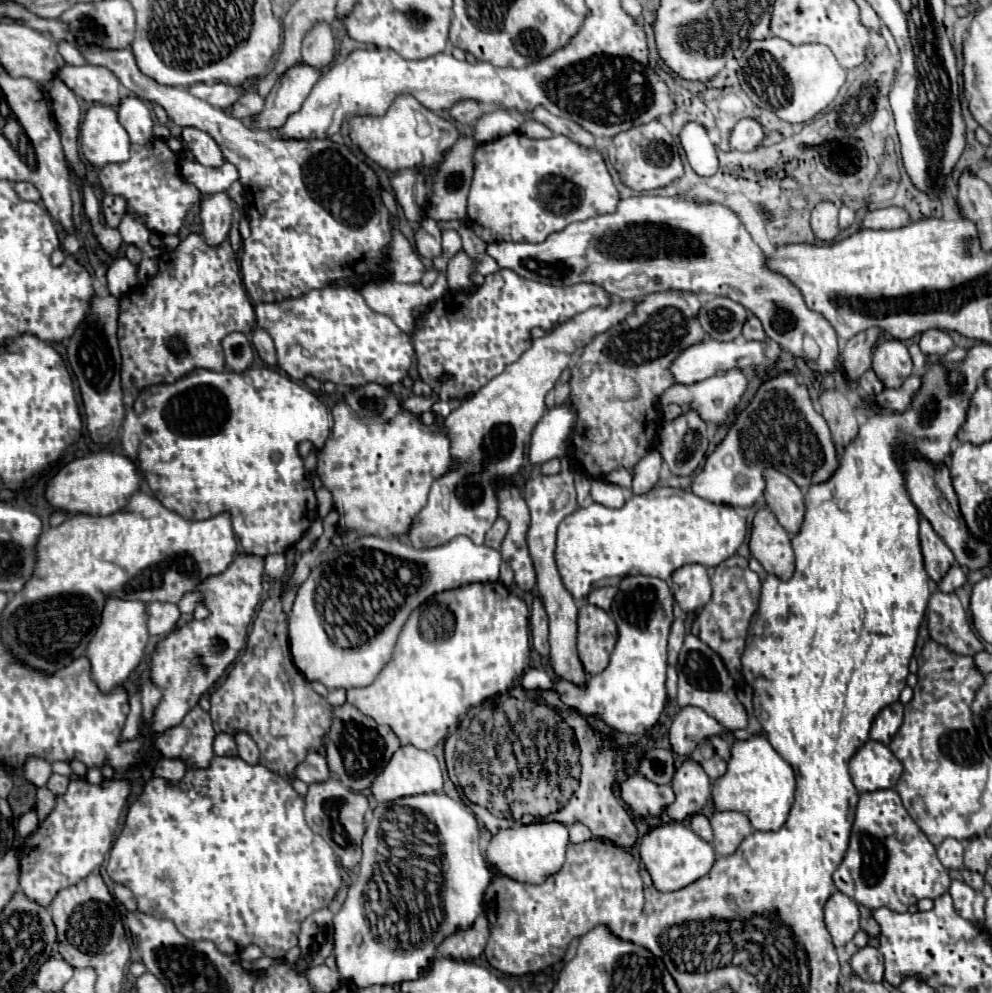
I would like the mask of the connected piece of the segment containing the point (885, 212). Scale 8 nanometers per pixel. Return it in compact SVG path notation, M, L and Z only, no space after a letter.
M880 208L880 210L870 210L864 218L864 228L872 228L872 230L892 230L892 228L902 228L908 226L910 214L904 208Z

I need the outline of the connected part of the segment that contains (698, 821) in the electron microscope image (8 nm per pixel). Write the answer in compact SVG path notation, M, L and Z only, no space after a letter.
M696 814L696 816L692 816L690 826L692 826L692 830L694 830L702 840L712 842L712 828L710 828L710 822L708 822L708 818L706 818L704 814Z

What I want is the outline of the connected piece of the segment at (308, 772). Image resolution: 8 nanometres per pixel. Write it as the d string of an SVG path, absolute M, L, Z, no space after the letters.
M314 752L306 756L306 760L296 768L294 776L304 780L306 784L320 784L320 782L328 782L328 778L332 778L332 772L328 770L326 758Z

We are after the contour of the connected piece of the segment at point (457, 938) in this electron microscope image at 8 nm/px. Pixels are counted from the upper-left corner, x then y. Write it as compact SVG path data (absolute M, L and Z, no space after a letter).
M478 916L476 922L468 930L456 930L440 946L436 952L446 958L458 958L458 960L472 960L478 958L488 942L490 926L486 916Z

